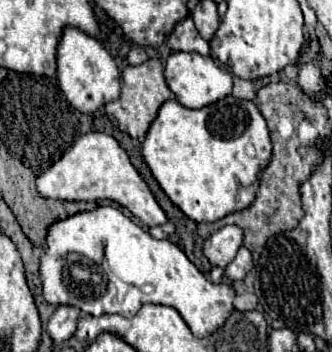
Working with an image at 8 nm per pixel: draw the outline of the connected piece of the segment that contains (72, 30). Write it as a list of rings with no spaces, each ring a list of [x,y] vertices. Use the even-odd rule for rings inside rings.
[[[64,27],[58,41],[58,83],[68,103],[80,113],[94,113],[106,101],[114,101],[120,95],[120,71],[112,55],[92,35],[78,27]]]

